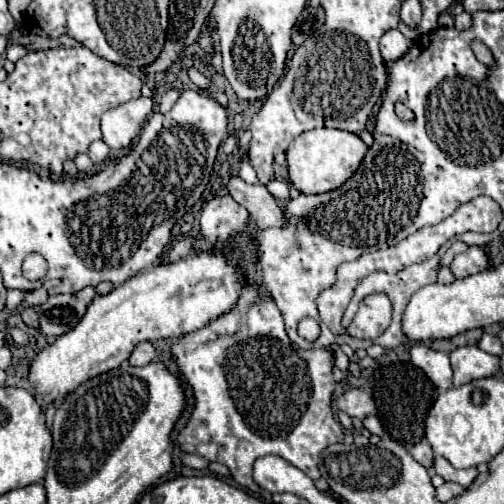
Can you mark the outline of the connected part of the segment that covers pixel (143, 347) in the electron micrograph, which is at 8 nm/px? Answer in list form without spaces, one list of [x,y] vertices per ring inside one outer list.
[[[139,343],[139,345],[133,349],[131,357],[129,357],[129,365],[133,365],[133,367],[145,367],[145,365],[149,365],[155,357],[157,357],[157,351],[155,351],[155,347],[153,347],[151,343]]]

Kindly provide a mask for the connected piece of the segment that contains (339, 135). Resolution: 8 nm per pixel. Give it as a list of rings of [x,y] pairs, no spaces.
[[[311,129],[293,139],[287,149],[287,167],[289,181],[301,193],[325,193],[343,185],[359,167],[367,153],[367,145],[359,139],[359,135],[341,131],[341,129]]]

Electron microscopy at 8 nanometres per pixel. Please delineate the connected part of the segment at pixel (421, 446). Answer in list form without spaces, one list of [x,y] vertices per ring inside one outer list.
[[[425,439],[419,441],[419,443],[415,443],[409,453],[411,453],[411,457],[413,457],[417,463],[425,465],[425,469],[431,469],[431,467],[433,467],[433,451],[431,451],[431,447],[429,447],[429,443],[427,443]]]

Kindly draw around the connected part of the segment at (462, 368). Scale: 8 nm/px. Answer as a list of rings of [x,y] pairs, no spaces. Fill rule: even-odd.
[[[477,345],[457,347],[449,353],[451,367],[453,367],[453,385],[461,387],[469,381],[481,377],[495,377],[501,371],[501,361],[497,355],[481,351]]]

